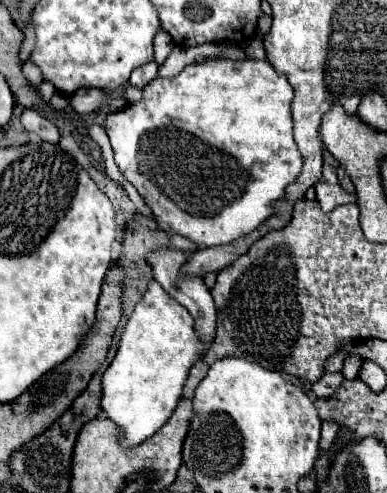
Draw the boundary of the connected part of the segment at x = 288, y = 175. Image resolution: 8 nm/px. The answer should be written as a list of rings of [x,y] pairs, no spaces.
[[[208,58],[200,64],[190,64],[186,66],[178,76],[174,78],[154,78],[146,88],[144,88],[144,96],[140,102],[130,104],[124,110],[118,110],[114,114],[110,114],[106,118],[106,132],[110,136],[112,142],[112,150],[114,150],[114,162],[118,166],[118,170],[122,172],[122,176],[138,190],[138,194],[144,198],[146,206],[152,210],[152,214],[156,216],[158,226],[166,232],[166,234],[180,234],[184,238],[190,238],[196,246],[222,246],[222,244],[230,244],[240,236],[246,236],[248,232],[252,232],[258,224],[262,224],[262,220],[266,220],[268,216],[272,216],[272,202],[276,202],[278,198],[284,196],[284,188],[296,180],[296,176],[302,170],[302,156],[298,152],[298,146],[294,142],[292,136],[292,86],[288,84],[284,74],[278,74],[266,60],[226,60],[226,58]]]

